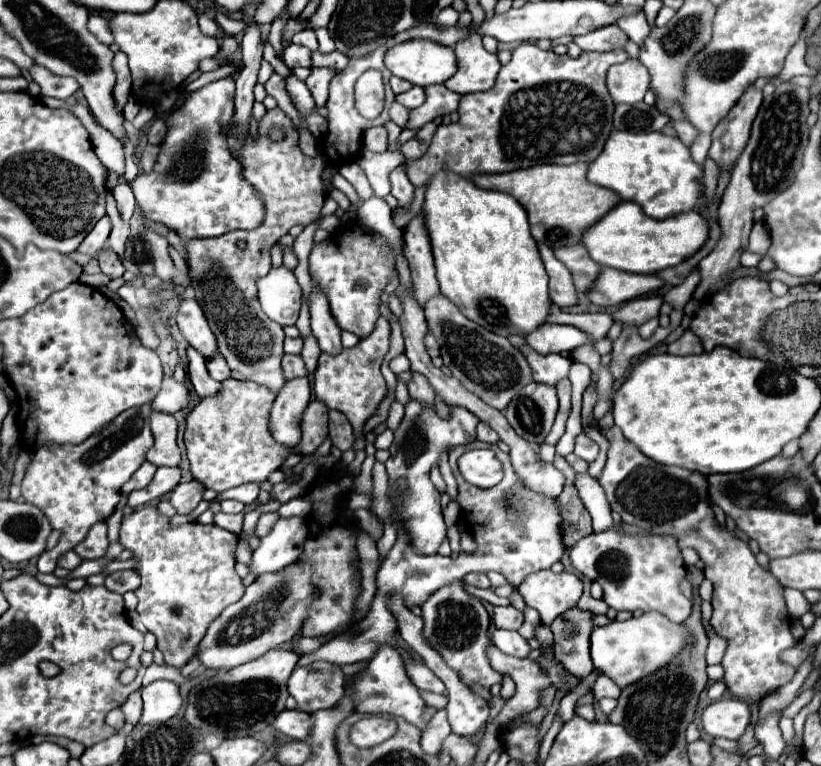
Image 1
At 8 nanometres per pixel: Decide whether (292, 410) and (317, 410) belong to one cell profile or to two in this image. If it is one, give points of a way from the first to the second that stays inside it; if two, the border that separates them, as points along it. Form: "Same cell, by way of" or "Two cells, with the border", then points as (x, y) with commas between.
Two cells, with the border (275, 400), (269, 414), (270, 433), (280, 444), (288, 448), (294, 448), (301, 441), (300, 421), (312, 398)

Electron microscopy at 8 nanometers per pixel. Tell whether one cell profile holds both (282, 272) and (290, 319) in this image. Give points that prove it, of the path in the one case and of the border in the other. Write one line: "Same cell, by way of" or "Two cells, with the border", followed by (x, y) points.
Same cell, by way of (277, 317), (289, 320)

